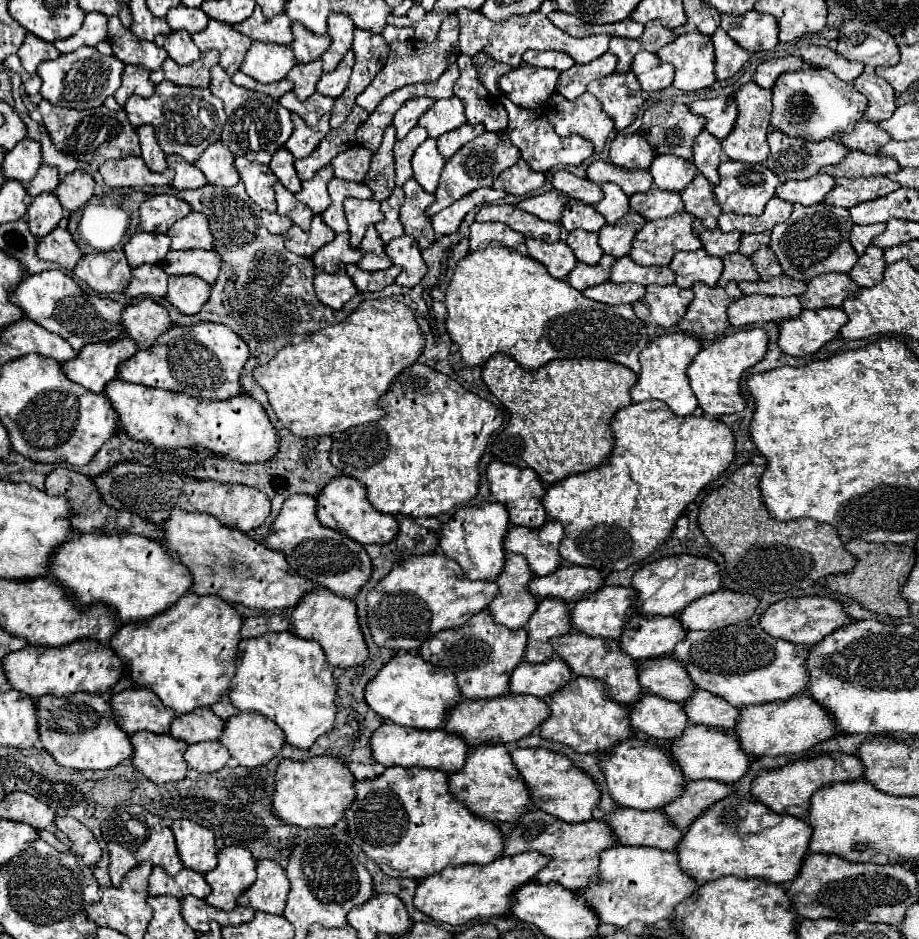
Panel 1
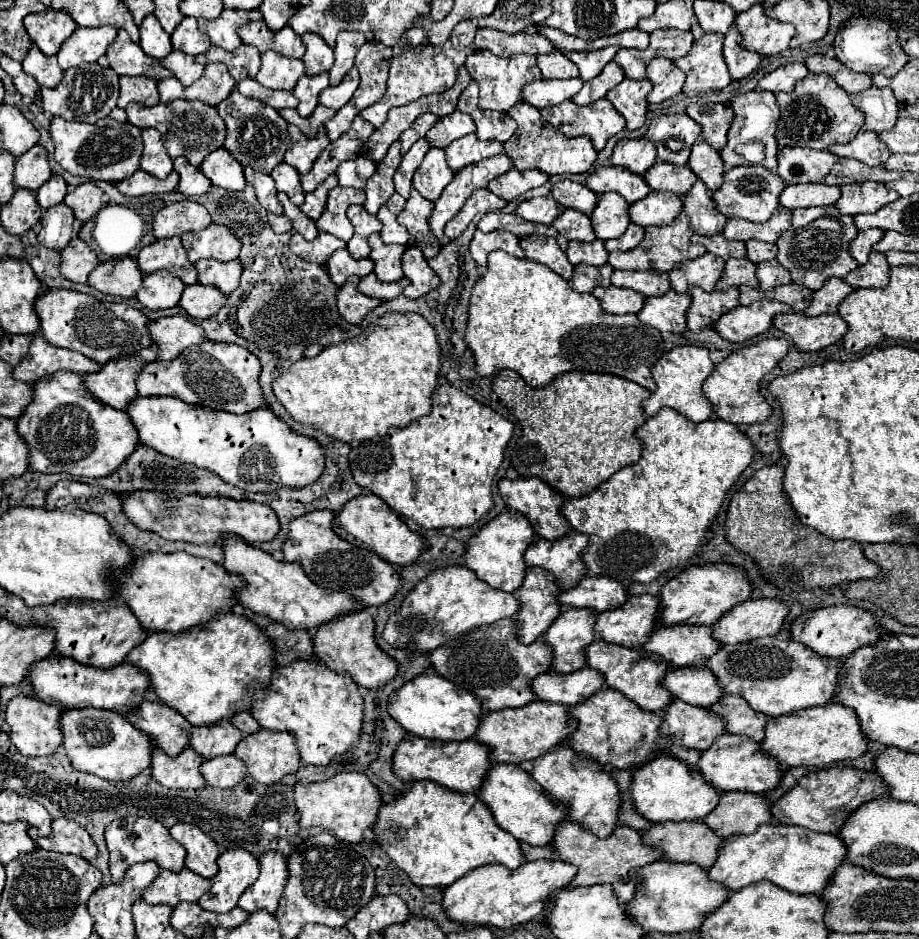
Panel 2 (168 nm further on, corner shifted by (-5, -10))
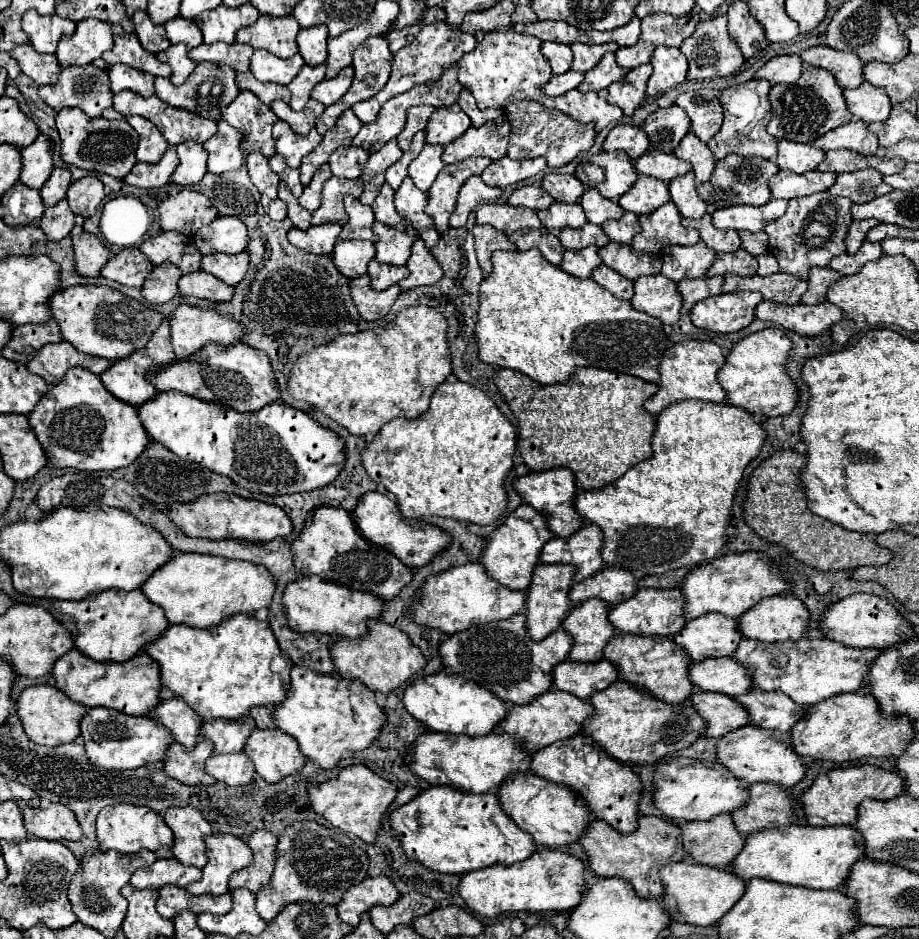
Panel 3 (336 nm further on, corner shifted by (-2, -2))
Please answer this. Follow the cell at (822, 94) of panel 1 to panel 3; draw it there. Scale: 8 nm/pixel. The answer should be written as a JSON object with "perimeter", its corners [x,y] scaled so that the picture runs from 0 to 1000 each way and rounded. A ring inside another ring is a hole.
{"perimeter":[[[875,71],[871,84],[862,91],[842,91],[836,105],[840,112],[840,129],[836,131],[836,142],[844,148],[884,152],[903,137],[921,133],[927,127],[927,120],[921,114],[916,95],[912,93],[908,80],[888,71]]]}

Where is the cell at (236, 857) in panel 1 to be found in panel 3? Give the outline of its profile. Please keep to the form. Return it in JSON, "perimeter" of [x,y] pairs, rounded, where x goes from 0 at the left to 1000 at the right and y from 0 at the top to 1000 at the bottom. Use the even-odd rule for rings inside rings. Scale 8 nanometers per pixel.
{"perimeter":[[[231,887],[222,891],[226,919],[220,925],[220,936],[202,945],[211,953],[242,953],[248,949],[248,936],[255,928],[274,919],[272,902],[255,889]]]}

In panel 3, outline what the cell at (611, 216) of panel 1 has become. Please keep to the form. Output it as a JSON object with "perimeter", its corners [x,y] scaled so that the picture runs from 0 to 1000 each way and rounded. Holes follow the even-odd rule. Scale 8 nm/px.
{"perimeter":[[[640,199],[635,203],[635,208],[631,210],[631,218],[638,227],[638,233],[649,240],[655,240],[657,235],[664,235],[664,233],[675,233],[679,229],[677,220],[670,214],[657,212],[646,199]]]}

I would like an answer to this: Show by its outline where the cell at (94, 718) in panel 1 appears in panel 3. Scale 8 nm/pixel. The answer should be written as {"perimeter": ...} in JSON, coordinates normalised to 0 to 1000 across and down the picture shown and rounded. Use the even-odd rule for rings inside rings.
{"perimeter":[[[113,753],[98,755],[87,774],[96,808],[102,815],[115,819],[150,819],[155,815],[178,810],[183,800],[181,796],[189,789],[187,781],[165,764],[144,764]]]}

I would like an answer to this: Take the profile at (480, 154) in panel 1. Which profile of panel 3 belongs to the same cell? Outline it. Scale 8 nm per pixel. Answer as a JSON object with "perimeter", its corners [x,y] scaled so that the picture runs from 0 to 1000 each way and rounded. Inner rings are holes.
{"perimeter":[[[507,169],[505,174],[485,176],[468,199],[468,214],[464,218],[466,229],[470,229],[477,248],[483,248],[490,240],[487,233],[496,220],[496,210],[505,193],[514,186],[522,186],[535,169]]]}

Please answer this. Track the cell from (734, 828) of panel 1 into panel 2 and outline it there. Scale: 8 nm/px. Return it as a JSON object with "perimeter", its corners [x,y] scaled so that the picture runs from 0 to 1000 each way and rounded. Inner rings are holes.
{"perimeter":[[[832,876],[822,887],[787,894],[782,911],[769,930],[774,938],[789,942],[793,949],[802,949],[824,938],[839,938],[861,951],[891,953],[917,913],[919,900],[911,889],[885,887],[867,879]]]}

